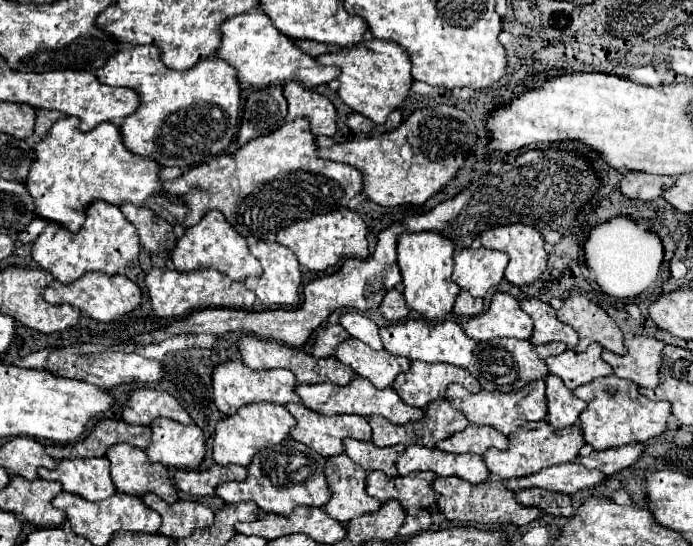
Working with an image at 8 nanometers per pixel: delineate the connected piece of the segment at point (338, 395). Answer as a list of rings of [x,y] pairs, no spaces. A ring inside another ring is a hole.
[[[360,376],[352,380],[348,386],[334,386],[334,384],[298,384],[298,396],[302,398],[304,406],[326,416],[336,416],[336,414],[362,414],[362,416],[374,416],[380,414],[388,418],[394,424],[408,424],[424,418],[424,410],[408,406],[396,392],[394,388],[378,390],[370,380],[362,380]]]

